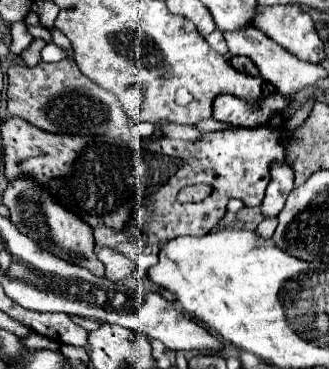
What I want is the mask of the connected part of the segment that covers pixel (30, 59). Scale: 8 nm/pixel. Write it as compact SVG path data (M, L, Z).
M34 39L34 41L30 43L30 47L28 47L26 51L20 53L22 61L24 61L28 67L38 65L38 63L40 63L40 51L42 51L44 45L46 45L46 41L42 41L42 39Z

